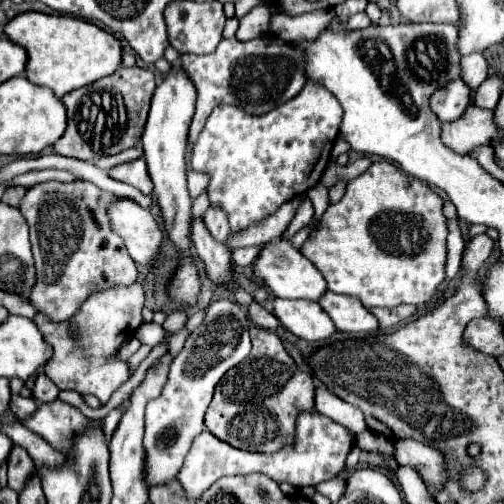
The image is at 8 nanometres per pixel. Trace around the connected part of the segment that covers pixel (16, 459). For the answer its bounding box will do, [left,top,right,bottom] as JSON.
[8,446,36,492]

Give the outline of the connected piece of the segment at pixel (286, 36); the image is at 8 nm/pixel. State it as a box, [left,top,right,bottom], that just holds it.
[270,10,334,44]

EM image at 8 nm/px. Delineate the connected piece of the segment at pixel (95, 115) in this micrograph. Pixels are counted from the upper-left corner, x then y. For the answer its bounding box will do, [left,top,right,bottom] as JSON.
[54,66,156,160]

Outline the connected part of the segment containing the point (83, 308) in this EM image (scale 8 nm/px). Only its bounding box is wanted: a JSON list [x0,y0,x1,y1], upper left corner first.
[34,282,144,404]

